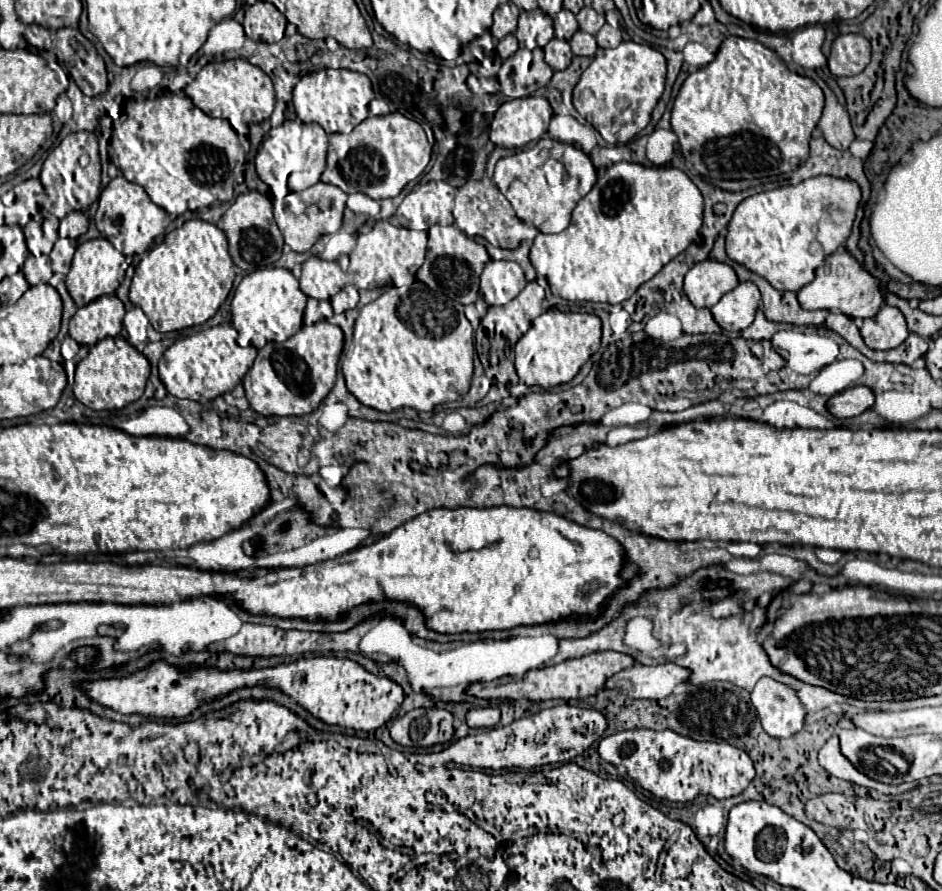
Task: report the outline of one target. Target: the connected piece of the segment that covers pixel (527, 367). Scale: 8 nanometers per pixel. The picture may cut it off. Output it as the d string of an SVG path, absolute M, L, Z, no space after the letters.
M557 308L545 311L533 319L531 329L515 345L515 369L525 385L543 389L569 383L585 361L601 345L601 319L587 313L563 313Z

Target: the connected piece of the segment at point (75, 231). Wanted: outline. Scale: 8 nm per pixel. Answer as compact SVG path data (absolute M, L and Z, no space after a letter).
M79 211L69 213L61 225L59 225L59 237L71 237L77 239L79 235L83 235L87 231L87 217Z

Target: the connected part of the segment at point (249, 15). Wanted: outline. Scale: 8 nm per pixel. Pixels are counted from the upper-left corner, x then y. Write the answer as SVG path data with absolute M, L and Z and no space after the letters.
M257 1L245 11L243 29L245 35L253 41L263 41L263 43L281 41L285 25L287 25L285 15L281 17L281 11L273 3Z

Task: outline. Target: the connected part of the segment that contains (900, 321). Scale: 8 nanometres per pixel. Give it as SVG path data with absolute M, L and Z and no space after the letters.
M883 305L877 315L865 319L859 331L869 349L881 351L901 345L909 335L909 329L905 327L905 317L891 305Z

